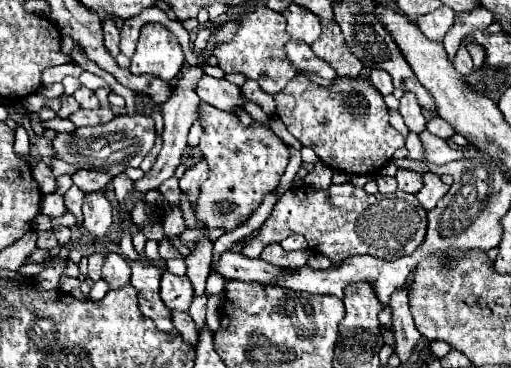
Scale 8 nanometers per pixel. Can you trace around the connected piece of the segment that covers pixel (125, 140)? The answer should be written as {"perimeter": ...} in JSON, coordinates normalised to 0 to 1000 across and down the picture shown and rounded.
{"perimeter":[[[264,310],[264,315],[225,315],[213,337],[151,348],[139,364],[112,359],[112,370],[104,375],[100,391],[104,391],[112,429],[119,429],[143,451],[174,457],[174,462],[186,462],[186,467],[198,467],[209,478],[229,478],[252,451],[268,457],[276,446],[276,435],[299,402],[299,386],[303,386],[299,326],[280,310]]]}

